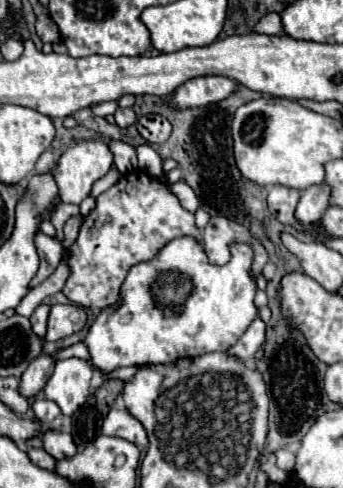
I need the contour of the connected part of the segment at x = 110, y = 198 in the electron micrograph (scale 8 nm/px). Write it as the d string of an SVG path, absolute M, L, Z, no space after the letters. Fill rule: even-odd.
M143 170L123 174L115 186L97 196L95 210L83 218L79 238L71 248L71 276L65 282L63 294L73 304L91 308L97 314L103 306L119 302L119 288L135 262L145 262L155 256L155 250L159 250L167 238L183 234L201 240L193 214L179 204L169 188L161 180L147 176Z

